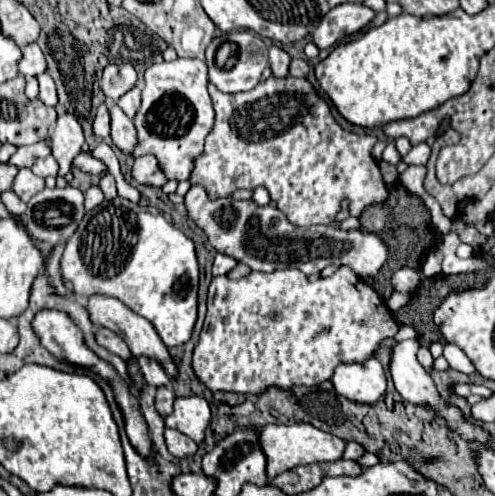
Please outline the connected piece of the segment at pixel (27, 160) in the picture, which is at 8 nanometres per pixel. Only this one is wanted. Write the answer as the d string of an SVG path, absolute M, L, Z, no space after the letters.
M38 142L38 144L30 144L30 146L20 146L12 154L8 164L24 168L24 166L32 166L36 162L36 158L46 158L48 154L50 154L50 148L46 146L46 142Z

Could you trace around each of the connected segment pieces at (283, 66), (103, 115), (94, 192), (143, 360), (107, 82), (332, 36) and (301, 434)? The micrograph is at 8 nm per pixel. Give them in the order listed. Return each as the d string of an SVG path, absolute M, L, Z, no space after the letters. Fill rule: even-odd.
M270 46L270 68L272 68L272 74L276 78L284 78L284 76L288 76L288 66L290 66L290 56L278 46Z
M106 104L98 106L98 112L96 112L96 118L94 118L94 134L100 136L100 138L106 138L110 134L110 116L108 116L108 108Z
M98 186L88 188L88 190L84 192L84 196L86 196L86 210L92 210L94 206L98 206L98 204L104 200L104 194L102 194L102 190L100 190Z
M140 356L140 358L138 358L138 364L140 364L140 370L142 370L142 374L144 374L146 384L156 386L156 388L160 388L160 386L170 386L170 378L166 376L164 368L162 368L156 360L150 360L150 358L146 358L146 356Z
M128 62L110 64L110 66L104 68L102 80L100 80L100 90L104 92L104 96L108 100L116 102L134 84L136 84L136 70L134 70L132 64L128 64Z
M364 4L334 6L314 30L312 40L318 48L330 48L342 38L362 30L372 18L374 18L374 12Z
M270 424L270 426L262 426L258 430L258 438L260 438L260 450L262 454L266 454L266 474L268 478L274 478L286 470L292 470L296 466L304 466L304 464L314 464L314 462L334 462L342 458L344 446L346 442L340 440L338 436L326 434L310 424L292 424L292 426L284 426L284 424Z

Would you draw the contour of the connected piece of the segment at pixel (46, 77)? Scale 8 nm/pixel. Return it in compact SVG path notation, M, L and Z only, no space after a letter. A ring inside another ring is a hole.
M48 72L40 74L38 76L38 82L40 82L40 100L46 104L46 106L56 106L58 104L58 94L56 94L56 84L52 80L52 76Z

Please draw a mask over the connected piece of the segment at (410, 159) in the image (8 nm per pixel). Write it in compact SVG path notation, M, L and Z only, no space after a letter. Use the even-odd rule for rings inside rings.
M420 142L420 144L416 144L402 160L406 162L406 164L426 164L428 162L428 158L430 158L430 146L426 144L426 142Z

